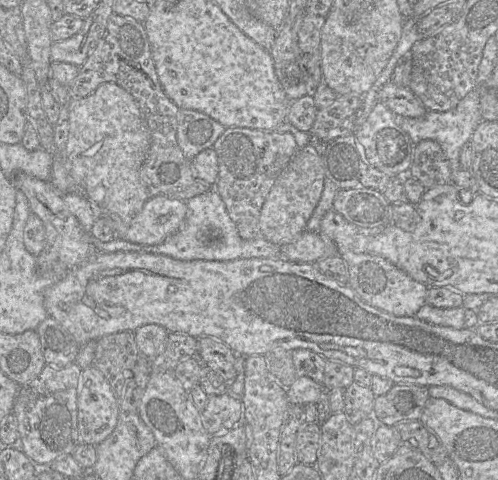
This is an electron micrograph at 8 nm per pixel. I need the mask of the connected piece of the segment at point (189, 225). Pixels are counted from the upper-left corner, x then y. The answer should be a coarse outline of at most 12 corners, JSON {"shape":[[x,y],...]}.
{"shape":[[211,188],[185,201],[178,231],[157,245],[114,237],[100,252],[145,252],[181,261],[226,261],[214,240],[240,235]]}

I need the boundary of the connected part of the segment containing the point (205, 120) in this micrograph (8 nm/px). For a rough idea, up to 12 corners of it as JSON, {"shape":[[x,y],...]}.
{"shape":[[179,109],[177,142],[191,160],[213,147],[226,127]]}

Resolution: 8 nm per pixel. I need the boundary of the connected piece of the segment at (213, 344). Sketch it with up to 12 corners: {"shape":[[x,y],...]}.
{"shape":[[212,337],[198,339],[198,353],[227,384],[236,354]]}

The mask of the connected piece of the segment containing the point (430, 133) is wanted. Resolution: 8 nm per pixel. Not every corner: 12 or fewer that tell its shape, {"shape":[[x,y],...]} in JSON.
{"shape":[[478,86],[449,111],[396,115],[414,145],[440,144],[453,173],[482,120]]}

